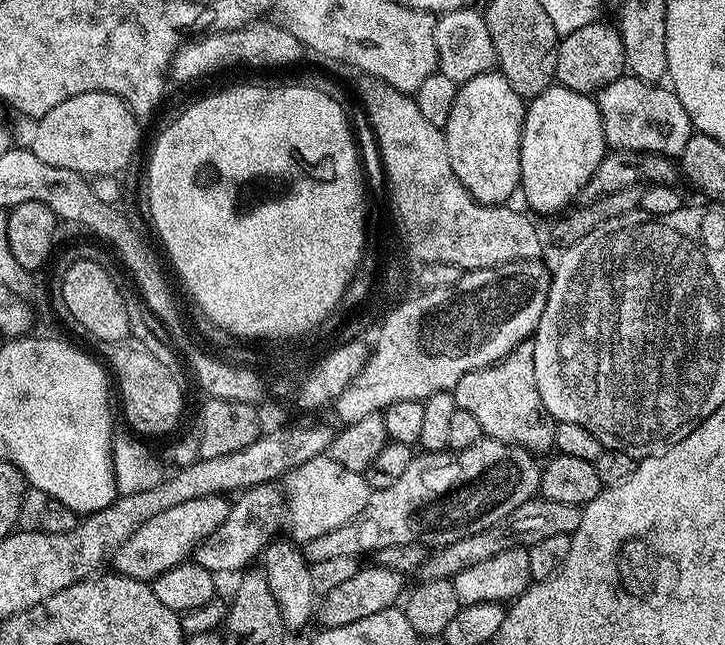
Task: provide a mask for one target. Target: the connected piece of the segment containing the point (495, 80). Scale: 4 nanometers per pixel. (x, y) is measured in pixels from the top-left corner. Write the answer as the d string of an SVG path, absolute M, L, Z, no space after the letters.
M498 70L483 72L456 89L454 106L450 109L450 122L443 128L446 150L450 154L450 166L458 174L458 182L479 204L507 205L520 188L520 139L524 125L525 97L518 95L514 86Z

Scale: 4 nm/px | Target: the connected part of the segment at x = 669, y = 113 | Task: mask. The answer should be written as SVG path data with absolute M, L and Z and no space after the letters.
M631 74L619 76L594 96L600 117L604 142L609 149L621 152L656 152L659 156L679 157L694 129L682 102L671 87L648 83Z

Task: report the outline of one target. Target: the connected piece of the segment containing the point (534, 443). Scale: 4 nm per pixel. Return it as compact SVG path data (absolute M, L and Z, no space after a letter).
M531 338L514 346L506 358L470 374L462 374L451 390L456 406L470 410L478 418L484 436L489 440L501 440L517 444L533 454L551 453L557 421L552 419L546 406L542 406L542 394L538 394L538 382L534 382L534 342Z

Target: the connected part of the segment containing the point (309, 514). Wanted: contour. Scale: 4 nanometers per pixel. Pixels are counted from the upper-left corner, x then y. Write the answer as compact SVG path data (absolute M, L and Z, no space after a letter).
M331 454L302 462L302 466L283 477L283 484L288 491L288 513L284 516L288 523L287 535L301 545L309 544L321 534L330 534L330 530L338 530L338 526L346 526L346 522L354 519L362 506L366 506L370 491L361 473L346 470L346 466L338 466Z

